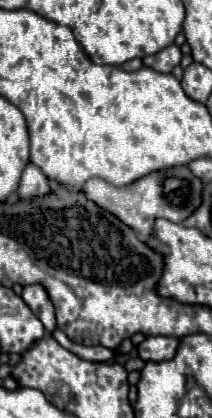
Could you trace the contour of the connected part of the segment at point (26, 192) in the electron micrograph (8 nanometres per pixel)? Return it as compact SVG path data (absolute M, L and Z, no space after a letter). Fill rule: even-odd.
M28 165L22 173L22 181L20 181L20 187L18 187L18 195L20 199L30 199L34 195L44 195L50 191L50 185L48 185L48 177L36 167L36 165Z

